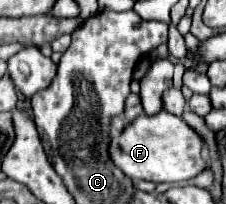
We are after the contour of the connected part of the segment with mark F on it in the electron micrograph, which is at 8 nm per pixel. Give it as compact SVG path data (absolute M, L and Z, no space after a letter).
M169 111L157 113L155 117L141 115L129 123L117 143L111 143L111 159L127 177L145 179L153 183L177 183L197 177L207 169L207 161L201 157L203 139L191 129L181 117Z

